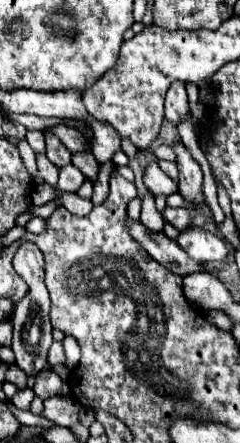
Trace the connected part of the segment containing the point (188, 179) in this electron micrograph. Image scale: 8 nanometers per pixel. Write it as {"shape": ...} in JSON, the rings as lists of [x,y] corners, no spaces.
{"shape":[[[176,143],[174,153],[178,155],[178,171],[180,171],[180,183],[178,193],[194,205],[204,205],[204,193],[202,193],[202,171],[200,165],[190,157],[186,147],[182,143]]]}

